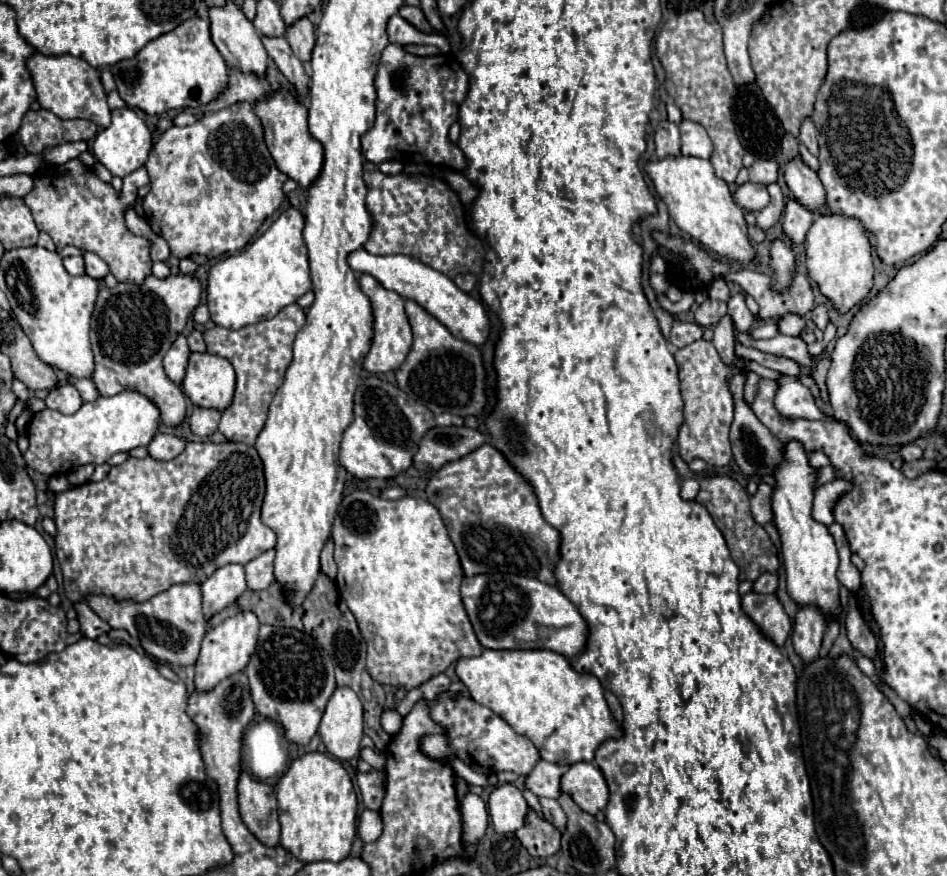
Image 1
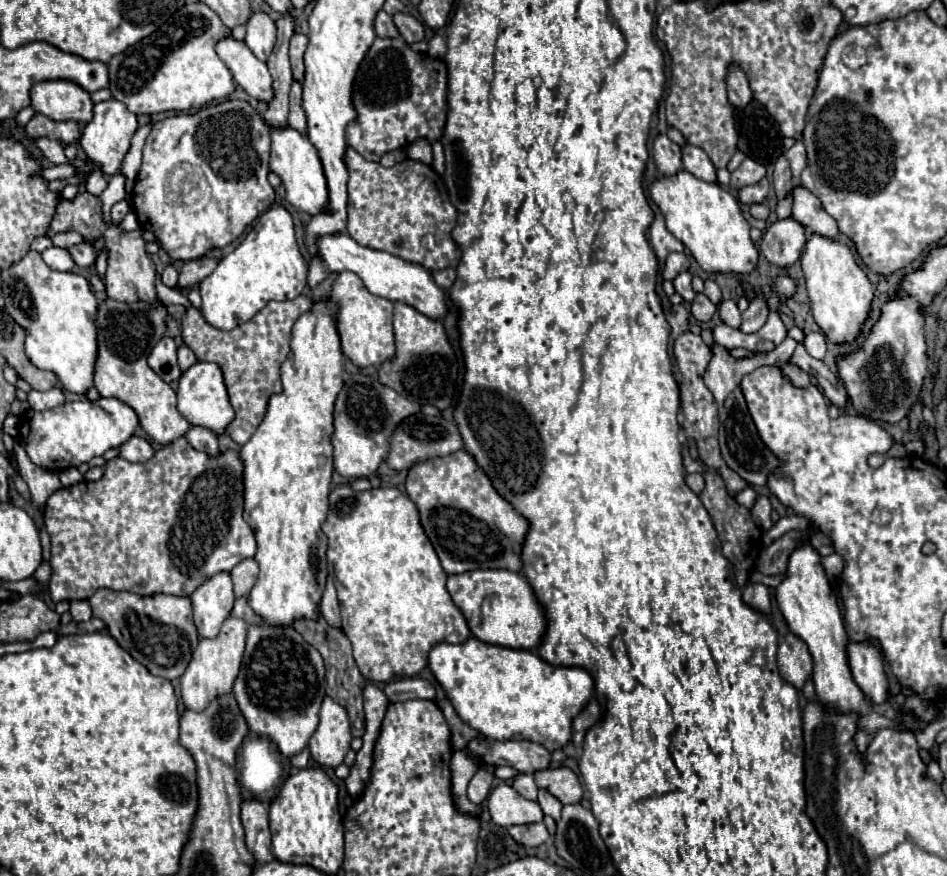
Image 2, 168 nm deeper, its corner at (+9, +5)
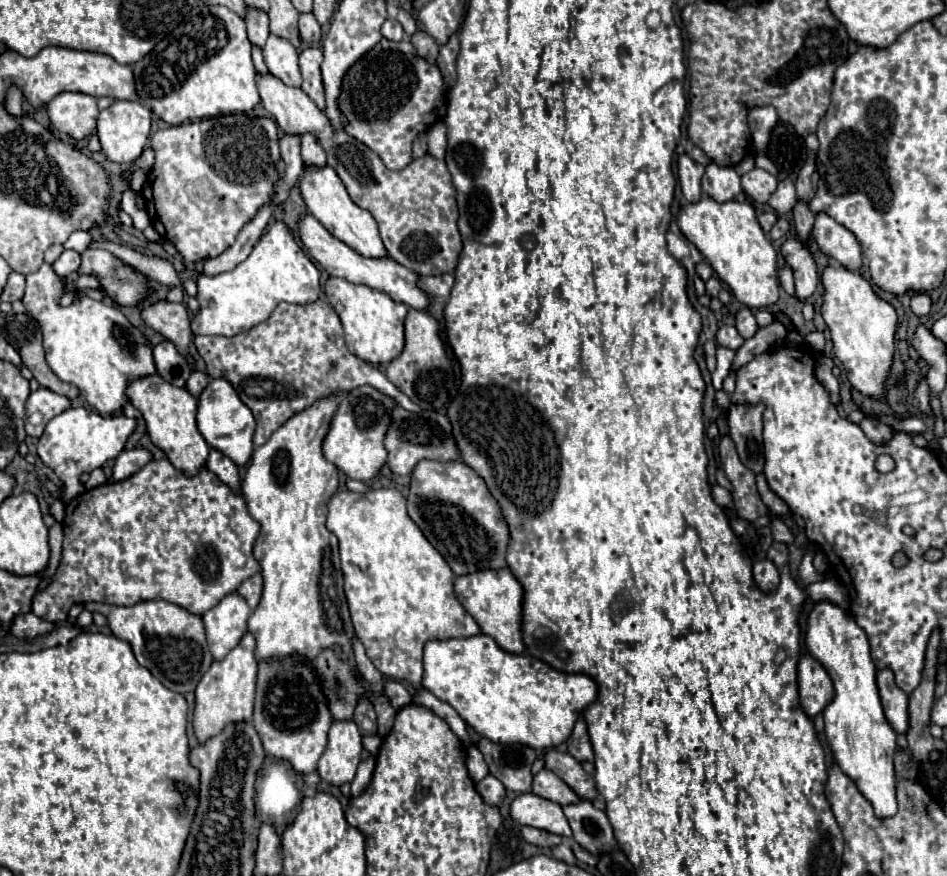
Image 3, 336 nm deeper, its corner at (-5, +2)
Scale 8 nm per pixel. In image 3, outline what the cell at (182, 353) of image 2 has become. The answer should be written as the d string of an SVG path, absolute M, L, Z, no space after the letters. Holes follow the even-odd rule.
M196 370L196 372L192 372L192 376L188 378L188 382L186 382L186 388L190 390L190 394L194 394L194 396L198 396L204 388L206 388L206 384L208 384L208 374L204 374L204 372L200 372L200 370Z

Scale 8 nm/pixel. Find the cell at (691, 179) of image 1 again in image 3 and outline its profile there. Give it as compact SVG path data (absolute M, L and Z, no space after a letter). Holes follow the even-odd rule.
M702 194L698 202L682 206L676 220L682 234L700 250L700 254L710 262L720 280L734 292L734 296L742 304L750 308L762 308L778 300L778 254L760 228L752 204L738 200L716 202L708 194Z

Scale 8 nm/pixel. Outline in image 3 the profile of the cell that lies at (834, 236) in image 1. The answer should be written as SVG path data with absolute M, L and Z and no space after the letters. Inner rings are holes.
M826 266L822 272L824 302L822 318L830 328L838 360L846 366L850 384L864 396L880 398L894 356L894 332L898 326L896 310L882 300L872 284L858 272L844 266Z

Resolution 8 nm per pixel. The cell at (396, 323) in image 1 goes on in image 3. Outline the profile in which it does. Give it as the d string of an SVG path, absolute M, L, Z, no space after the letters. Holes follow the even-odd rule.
M330 278L326 282L326 298L340 316L346 346L354 356L374 366L388 364L400 356L404 350L404 318L408 312L406 304L394 302L384 292L352 284L344 278Z

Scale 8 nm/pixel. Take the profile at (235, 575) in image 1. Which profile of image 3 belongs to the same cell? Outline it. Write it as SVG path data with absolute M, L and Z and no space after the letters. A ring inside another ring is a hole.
M238 592L226 594L214 608L210 608L202 618L206 626L206 638L214 660L224 658L246 632L246 622L250 608Z

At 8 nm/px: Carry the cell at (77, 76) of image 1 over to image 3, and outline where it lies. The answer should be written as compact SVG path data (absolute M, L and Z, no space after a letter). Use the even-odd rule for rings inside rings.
M60 92L48 106L50 122L56 130L82 140L96 128L96 118L100 114L96 98L80 92Z

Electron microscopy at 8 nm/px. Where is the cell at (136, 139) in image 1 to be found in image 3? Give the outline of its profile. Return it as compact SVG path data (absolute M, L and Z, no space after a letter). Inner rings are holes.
M116 100L110 108L102 110L98 116L98 138L102 144L102 152L110 162L130 164L136 160L150 136L150 110L136 100Z

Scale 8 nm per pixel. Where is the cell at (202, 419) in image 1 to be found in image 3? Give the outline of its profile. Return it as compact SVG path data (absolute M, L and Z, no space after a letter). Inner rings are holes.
M212 448L206 466L210 470L214 470L214 474L218 474L218 478L222 478L222 482L230 482L230 486L234 486L234 490L240 488L238 468L236 468L236 464L226 454L222 454L222 452L218 452L218 450Z

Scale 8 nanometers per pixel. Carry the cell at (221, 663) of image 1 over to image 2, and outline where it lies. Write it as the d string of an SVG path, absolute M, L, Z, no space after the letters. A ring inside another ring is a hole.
M228 617L216 639L200 639L200 645L192 653L186 673L180 677L180 693L186 709L204 711L204 707L208 707L212 699L232 693L232 685L234 679L238 677L240 663L242 663L246 631L248 631L248 623L244 619Z

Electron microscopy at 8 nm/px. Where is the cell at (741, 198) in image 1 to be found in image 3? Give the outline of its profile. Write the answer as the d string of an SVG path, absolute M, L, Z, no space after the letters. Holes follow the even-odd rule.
M790 178L780 180L780 182L778 182L778 188L776 188L776 192L770 196L768 204L770 204L770 206L776 210L776 212L784 214L784 212L790 212L790 210L792 210L794 202L796 202L796 190L794 190L794 182L792 182Z

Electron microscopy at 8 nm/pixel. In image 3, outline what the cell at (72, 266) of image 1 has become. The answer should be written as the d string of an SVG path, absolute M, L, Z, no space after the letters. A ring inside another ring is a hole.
M64 250L60 254L60 258L52 264L52 268L56 270L58 276L68 278L70 274L78 272L78 268L80 268L80 254L76 250Z

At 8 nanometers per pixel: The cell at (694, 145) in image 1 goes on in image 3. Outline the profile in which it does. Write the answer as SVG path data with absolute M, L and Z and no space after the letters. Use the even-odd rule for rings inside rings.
M710 162L702 176L702 192L710 194L718 202L734 200L740 192L740 176L734 168L718 168L714 162Z

